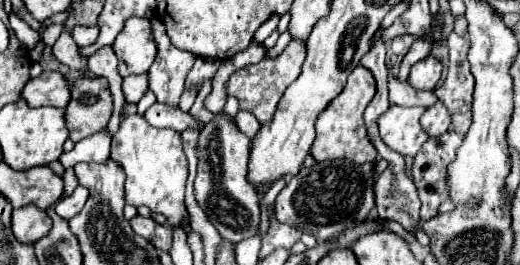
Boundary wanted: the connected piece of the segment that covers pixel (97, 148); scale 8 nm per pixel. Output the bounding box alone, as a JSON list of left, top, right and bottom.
[59,129,112,168]

